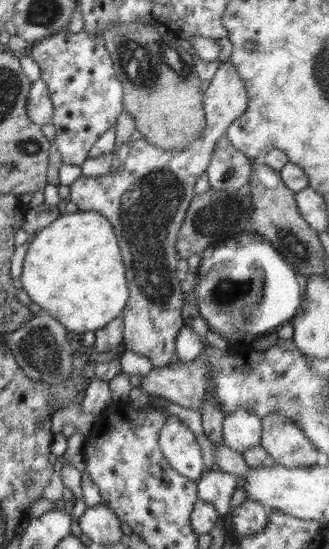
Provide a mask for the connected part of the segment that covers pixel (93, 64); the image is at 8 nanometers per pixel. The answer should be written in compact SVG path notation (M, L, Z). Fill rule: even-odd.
M63 29L51 37L31 43L26 55L37 62L41 68L41 80L47 85L49 97L53 102L52 123L55 126L55 146L61 155L61 162L67 165L81 166L89 157L95 141L116 123L118 115L124 111L122 104L123 89L110 59L109 53L101 47L89 33L82 29L79 33L70 33Z

